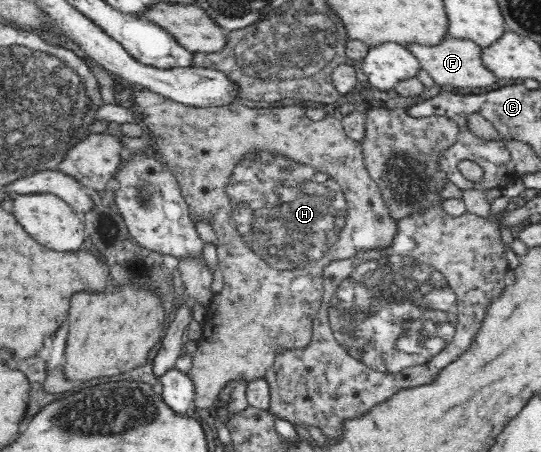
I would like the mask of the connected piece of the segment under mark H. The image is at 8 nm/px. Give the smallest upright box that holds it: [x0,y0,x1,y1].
[132,85,398,409]

